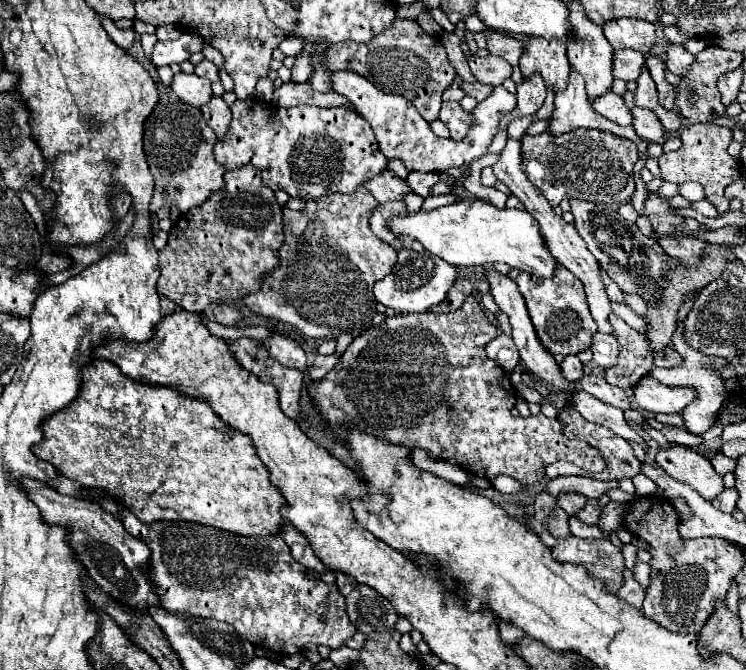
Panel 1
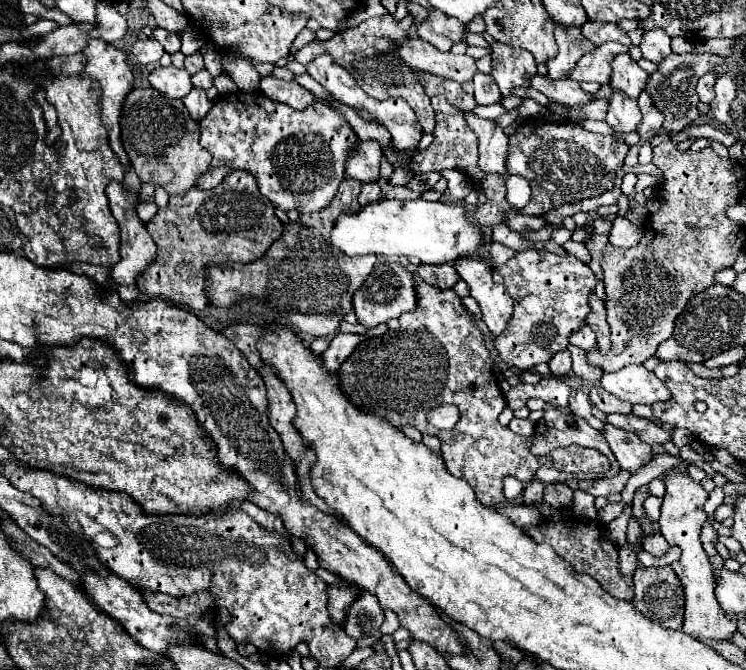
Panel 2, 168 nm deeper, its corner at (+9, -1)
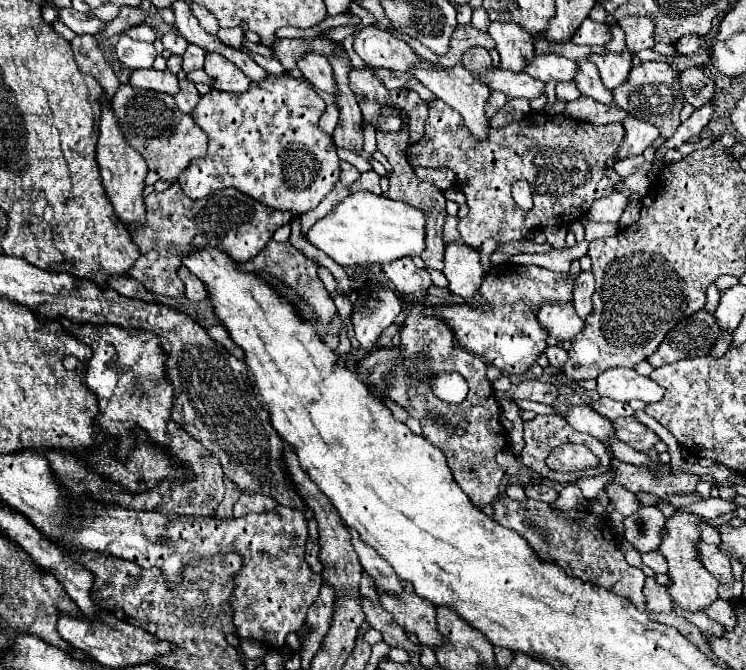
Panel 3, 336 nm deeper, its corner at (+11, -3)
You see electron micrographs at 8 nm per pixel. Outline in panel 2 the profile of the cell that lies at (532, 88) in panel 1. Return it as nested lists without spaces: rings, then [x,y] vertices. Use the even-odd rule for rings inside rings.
[[[493,40],[491,50],[493,50],[493,54],[491,54],[491,66],[493,66],[491,76],[495,78],[495,82],[497,82],[499,90],[501,90],[502,97],[511,96],[511,90],[517,88],[517,86],[527,88],[527,78],[533,76],[533,74],[537,74],[537,62],[531,56],[531,52],[527,52],[523,48],[515,48],[511,44],[497,42],[497,40]]]

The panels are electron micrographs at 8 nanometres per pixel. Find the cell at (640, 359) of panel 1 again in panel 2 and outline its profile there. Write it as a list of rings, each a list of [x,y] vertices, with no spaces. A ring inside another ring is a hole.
[[[591,292],[589,304],[591,304],[591,312],[587,316],[587,326],[593,328],[593,332],[597,334],[597,344],[601,348],[601,352],[607,354],[611,348],[611,340],[609,340],[611,332],[609,332],[609,324],[605,320],[605,304],[595,292]]]

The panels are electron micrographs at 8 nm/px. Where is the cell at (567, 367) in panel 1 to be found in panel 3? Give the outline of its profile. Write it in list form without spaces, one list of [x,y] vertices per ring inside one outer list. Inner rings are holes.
[[[549,346],[547,350],[545,350],[545,356],[549,358],[549,364],[551,366],[555,366],[557,370],[561,370],[563,368],[563,364],[567,362],[567,352],[561,348],[561,346]]]

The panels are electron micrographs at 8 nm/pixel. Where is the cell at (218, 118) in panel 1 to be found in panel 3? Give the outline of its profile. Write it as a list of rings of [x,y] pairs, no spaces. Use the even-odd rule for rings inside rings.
[[[181,80],[179,86],[181,86],[181,90],[179,90],[179,94],[175,96],[175,102],[177,102],[177,106],[179,106],[181,112],[191,114],[193,108],[197,106],[197,102],[199,102],[199,92],[197,92],[197,88],[195,88],[195,82],[191,82],[191,80]]]

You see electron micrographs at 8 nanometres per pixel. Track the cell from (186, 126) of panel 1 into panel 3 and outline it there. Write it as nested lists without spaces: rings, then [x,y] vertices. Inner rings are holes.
[[[121,84],[111,100],[111,106],[119,130],[123,132],[129,146],[133,146],[143,156],[149,170],[155,170],[161,180],[177,180],[193,160],[205,158],[207,134],[193,122],[189,114],[181,114],[181,110],[177,110],[173,96],[153,90],[141,90],[131,84]]]

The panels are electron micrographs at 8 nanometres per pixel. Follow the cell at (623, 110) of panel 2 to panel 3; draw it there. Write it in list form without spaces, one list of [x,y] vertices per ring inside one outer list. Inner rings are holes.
[[[589,60],[579,62],[579,72],[577,72],[575,82],[577,82],[577,88],[583,96],[593,98],[593,100],[607,104],[607,106],[615,106],[615,98],[613,98],[611,90],[605,88],[605,84],[599,76],[599,70],[597,70],[597,66],[593,66],[593,62],[589,62]]]

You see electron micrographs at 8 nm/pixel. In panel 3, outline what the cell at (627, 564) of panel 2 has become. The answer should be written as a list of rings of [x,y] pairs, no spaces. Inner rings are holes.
[[[641,506],[625,518],[625,540],[639,552],[659,550],[665,516],[657,506]]]

